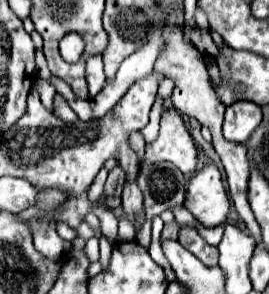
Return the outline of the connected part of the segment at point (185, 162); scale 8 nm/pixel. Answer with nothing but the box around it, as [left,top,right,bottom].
[144,108,196,176]

